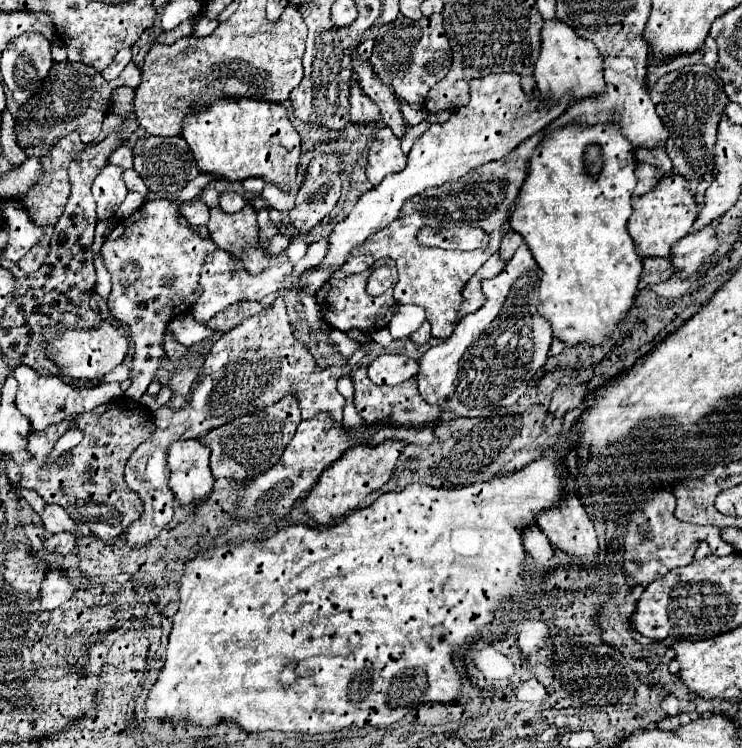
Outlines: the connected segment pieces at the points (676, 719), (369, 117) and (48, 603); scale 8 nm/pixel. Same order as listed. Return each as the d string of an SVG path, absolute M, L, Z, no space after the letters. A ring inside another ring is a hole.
M677 714L677 716L669 716L669 718L661 720L657 724L657 728L661 728L661 730L675 730L675 728L681 728L683 724L687 724L687 714Z
M357 82L351 84L351 120L355 124L369 124L369 122L377 122L379 116L379 108L373 104L373 100L369 96L363 94L361 86Z
M49 570L43 584L41 584L41 592L39 592L41 610L55 610L71 596L73 596L73 586L63 576L63 572L61 570Z

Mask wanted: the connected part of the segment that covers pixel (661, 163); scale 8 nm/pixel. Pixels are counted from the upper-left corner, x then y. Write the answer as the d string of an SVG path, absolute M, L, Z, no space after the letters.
M639 148L637 150L637 160L639 162L647 162L659 170L663 170L665 174L671 174L673 172L673 166L671 166L671 160L667 156L667 152L663 148L655 148L655 150L647 150L647 148Z

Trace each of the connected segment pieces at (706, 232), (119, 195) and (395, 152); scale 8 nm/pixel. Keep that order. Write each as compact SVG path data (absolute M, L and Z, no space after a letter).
M717 222L707 224L699 232L687 234L683 240L673 244L671 262L683 278L689 278L695 270L703 266L703 262L719 248L719 238L715 234Z
M107 164L101 170L101 174L95 178L91 192L93 192L95 202L97 202L98 220L111 218L115 214L115 210L119 208L119 204L127 196L127 188L123 184L121 174L123 174L123 170L119 166Z
M379 128L369 148L367 176L373 176L373 186L379 186L387 174L401 172L405 168L405 154L401 152L401 140L391 128Z

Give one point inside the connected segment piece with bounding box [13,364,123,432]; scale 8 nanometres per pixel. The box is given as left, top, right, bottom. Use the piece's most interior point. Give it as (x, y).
(45, 400)

